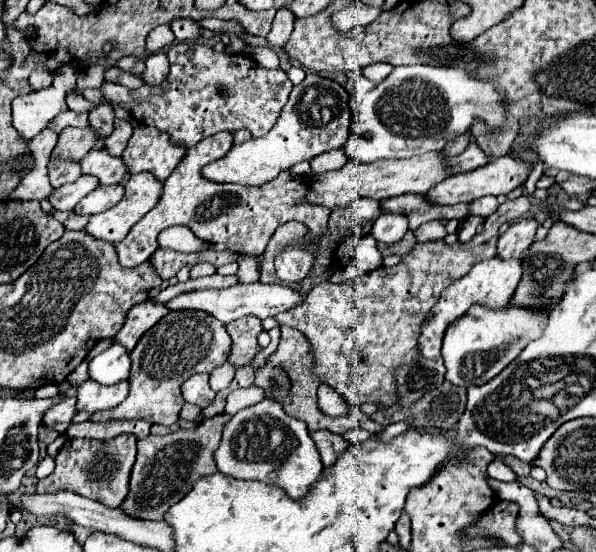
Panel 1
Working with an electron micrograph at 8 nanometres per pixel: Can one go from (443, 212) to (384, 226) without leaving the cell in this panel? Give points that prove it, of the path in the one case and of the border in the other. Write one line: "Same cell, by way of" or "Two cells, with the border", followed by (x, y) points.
Two cells, with the border (382, 212), (390, 211), (399, 212), (400, 214), (403, 214), (406, 218), (408, 218), (408, 229)

